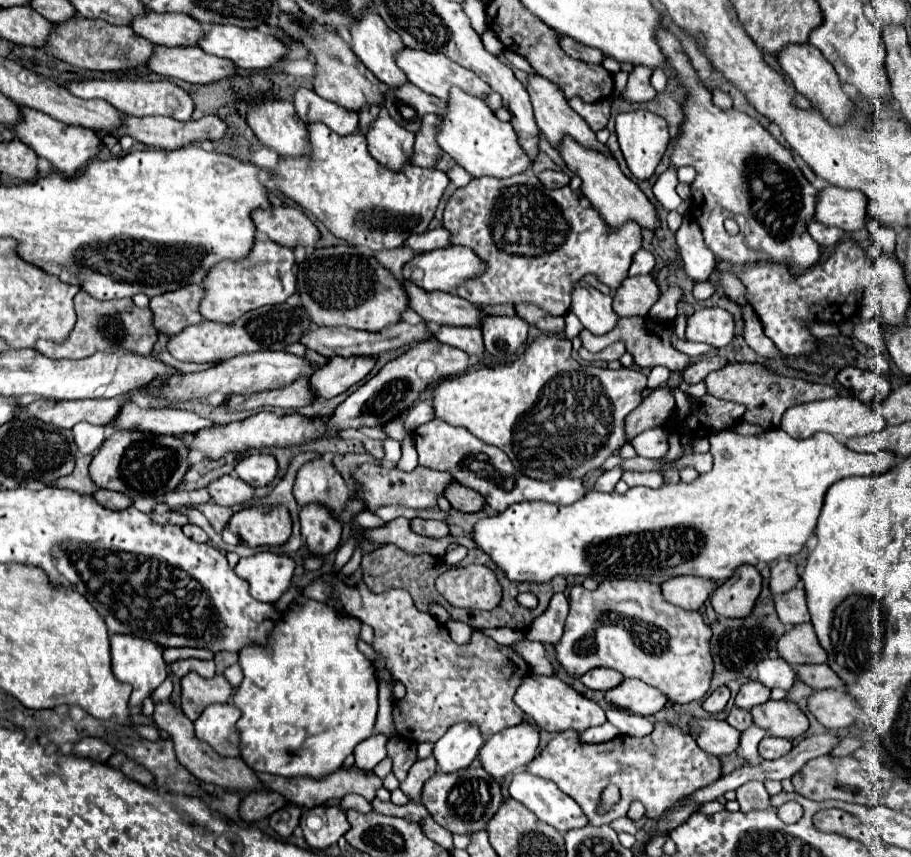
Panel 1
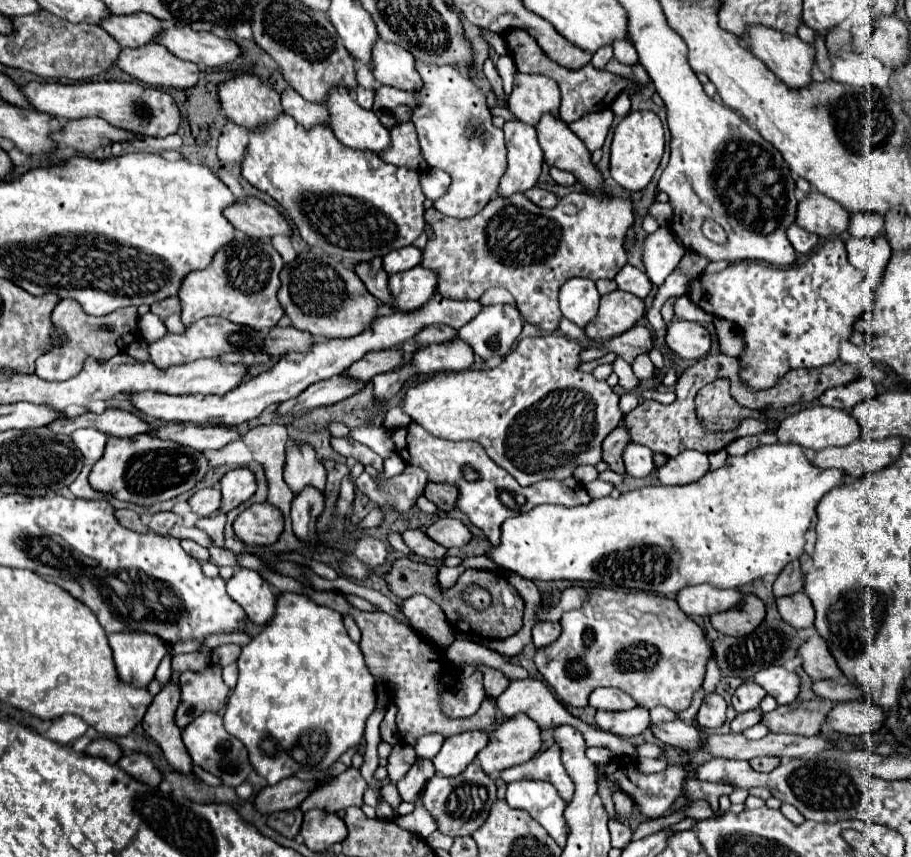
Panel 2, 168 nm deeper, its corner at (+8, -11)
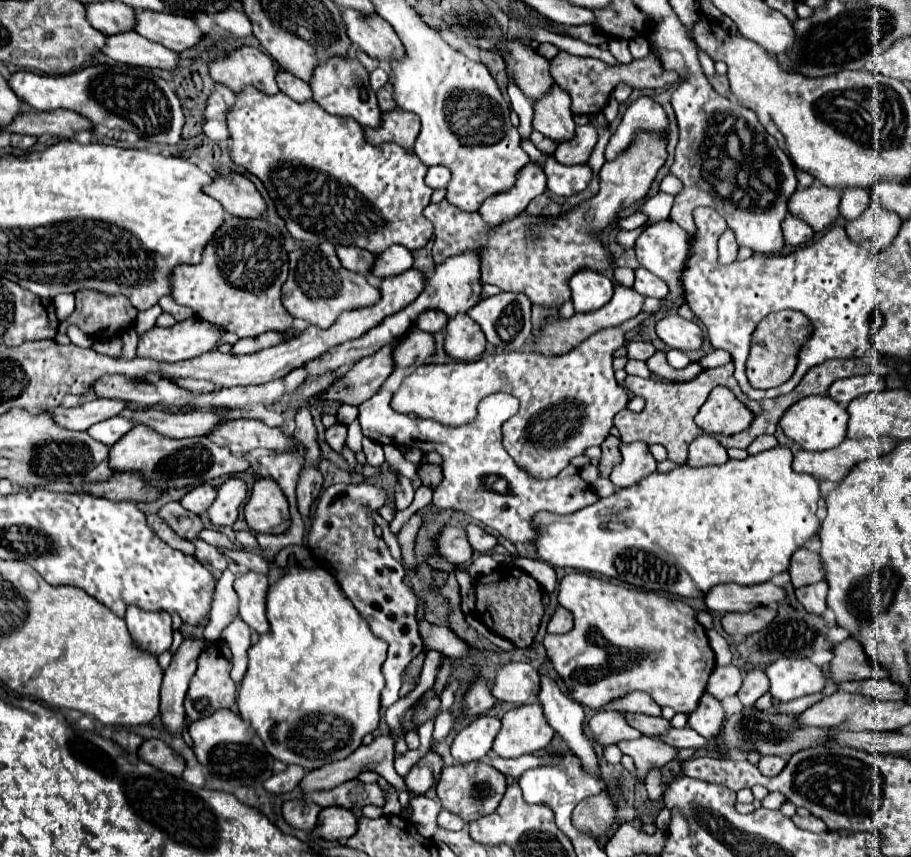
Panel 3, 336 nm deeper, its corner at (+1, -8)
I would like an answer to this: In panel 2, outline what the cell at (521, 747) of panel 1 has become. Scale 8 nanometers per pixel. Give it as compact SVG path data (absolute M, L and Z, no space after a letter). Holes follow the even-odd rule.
M515 715L501 723L489 737L485 749L477 753L477 763L487 775L527 763L541 749L541 731L527 715Z

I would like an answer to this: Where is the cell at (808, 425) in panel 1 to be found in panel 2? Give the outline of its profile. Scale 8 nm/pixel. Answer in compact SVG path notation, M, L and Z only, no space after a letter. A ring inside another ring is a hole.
M817 405L813 409L803 409L795 415L785 417L777 431L775 431L779 443L797 443L801 447L819 451L825 447L833 447L833 445L847 445L851 441L855 441L857 437L861 437L861 429L859 429L859 421L855 421L855 417L847 411L841 409L833 409L833 407L823 407Z

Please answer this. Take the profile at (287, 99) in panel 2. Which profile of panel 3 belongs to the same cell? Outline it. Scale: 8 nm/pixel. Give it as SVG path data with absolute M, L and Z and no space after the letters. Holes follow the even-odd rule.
M278 70L276 74L276 82L278 82L278 88L288 94L290 98L294 98L296 102L306 102L312 98L312 90L308 86L308 82L296 78L294 74L288 74L288 70Z

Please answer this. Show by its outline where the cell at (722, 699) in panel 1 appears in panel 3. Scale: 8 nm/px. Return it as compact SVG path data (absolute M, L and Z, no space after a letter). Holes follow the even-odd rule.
M704 694L698 702L698 708L692 714L688 714L688 726L694 728L704 738L716 738L722 722L724 722L724 708L710 694Z

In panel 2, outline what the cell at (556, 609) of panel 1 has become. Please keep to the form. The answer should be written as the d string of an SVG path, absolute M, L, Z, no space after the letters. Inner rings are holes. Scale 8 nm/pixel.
M537 621L533 627L535 647L547 647L561 635L561 625L555 621Z

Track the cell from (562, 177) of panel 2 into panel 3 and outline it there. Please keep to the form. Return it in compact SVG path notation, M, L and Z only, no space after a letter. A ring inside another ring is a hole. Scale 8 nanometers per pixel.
M592 124L578 126L574 138L570 142L558 146L558 150L554 152L554 158L560 164L566 164L566 166L586 164L590 154L592 154L592 148L596 146L596 142L598 142L598 132Z

